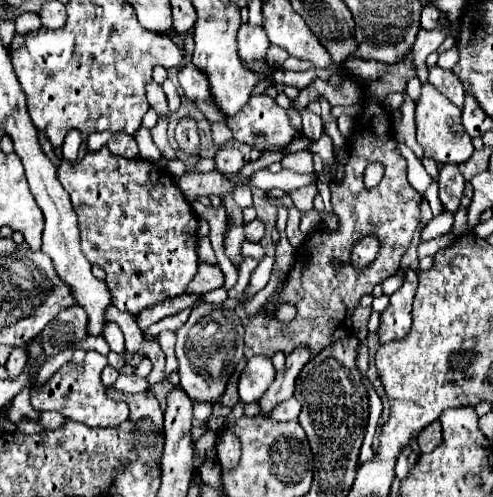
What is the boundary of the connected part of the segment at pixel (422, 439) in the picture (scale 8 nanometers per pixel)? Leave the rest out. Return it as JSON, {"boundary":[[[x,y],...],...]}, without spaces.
{"boundary":[[[436,420],[436,424],[430,424],[428,428],[424,428],[424,432],[420,432],[418,436],[418,446],[424,454],[432,452],[436,446],[442,444],[442,426],[440,422]]]}

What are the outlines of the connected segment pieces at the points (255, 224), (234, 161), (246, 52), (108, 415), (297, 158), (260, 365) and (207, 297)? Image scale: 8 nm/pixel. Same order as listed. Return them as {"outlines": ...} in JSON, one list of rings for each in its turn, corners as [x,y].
{"outlines":[[[[258,218],[252,220],[252,222],[248,222],[244,226],[244,236],[246,236],[248,242],[260,242],[260,238],[264,236],[264,224]]],[[[228,146],[228,148],[218,150],[214,160],[216,160],[216,170],[218,170],[218,172],[224,172],[224,174],[240,172],[242,166],[246,164],[242,152],[240,152],[238,148],[234,148],[234,146]]],[[[242,24],[238,30],[238,56],[242,62],[262,62],[266,58],[266,50],[270,48],[270,40],[264,34],[262,26]]],[[[88,350],[86,358],[84,358],[84,362],[80,366],[68,362],[52,378],[48,378],[48,382],[42,388],[34,386],[30,390],[32,406],[36,410],[54,410],[54,412],[62,414],[64,418],[74,420],[74,422],[82,422],[86,426],[102,426],[102,428],[106,428],[106,426],[116,426],[116,424],[124,422],[128,418],[128,406],[124,402],[108,400],[104,396],[104,386],[100,382],[100,372],[102,372],[102,368],[106,364],[108,364],[106,356],[98,354],[96,350]]],[[[300,150],[296,154],[288,154],[288,156],[282,158],[280,164],[282,164],[282,168],[298,172],[298,174],[310,174],[310,172],[314,172],[312,152],[310,150]]],[[[252,356],[246,362],[246,368],[240,374],[240,382],[238,382],[238,392],[240,398],[250,404],[260,400],[260,396],[264,394],[264,390],[268,390],[268,386],[274,380],[274,366],[272,360],[268,356]]],[[[221,287],[219,289],[201,295],[199,300],[204,303],[222,304],[226,300],[226,295],[228,297],[226,290]]]]}

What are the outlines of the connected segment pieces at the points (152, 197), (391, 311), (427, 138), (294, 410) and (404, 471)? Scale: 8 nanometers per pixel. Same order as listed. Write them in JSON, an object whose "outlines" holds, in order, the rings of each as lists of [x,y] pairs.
{"outlines":[[[[102,148],[98,152],[88,152],[76,164],[62,160],[58,180],[70,194],[78,216],[80,248],[90,264],[98,264],[106,272],[106,282],[112,288],[112,304],[118,310],[126,310],[136,316],[146,306],[158,304],[158,300],[168,300],[186,292],[186,286],[198,270],[198,216],[164,170],[156,170],[142,158],[128,160],[112,156],[108,148]]],[[[408,270],[402,288],[390,296],[390,304],[380,316],[380,328],[378,328],[380,344],[386,344],[390,340],[400,340],[410,332],[412,300],[416,288],[418,288],[418,274],[414,270]]],[[[430,82],[422,84],[422,94],[416,100],[416,124],[418,144],[422,146],[426,158],[436,160],[438,164],[462,164],[474,154],[472,138],[460,124],[460,108],[456,108],[446,96],[440,96]]],[[[288,398],[288,400],[280,402],[280,404],[270,412],[270,418],[279,422],[296,420],[298,414],[300,414],[301,408],[302,406],[296,398]]],[[[404,448],[404,452],[400,454],[398,462],[396,462],[396,478],[398,480],[406,480],[408,472],[412,470],[412,466],[418,462],[418,456],[412,452],[412,448]]]]}

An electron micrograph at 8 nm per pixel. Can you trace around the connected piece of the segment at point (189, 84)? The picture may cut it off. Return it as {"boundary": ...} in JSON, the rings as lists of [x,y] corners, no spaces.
{"boundary":[[[194,64],[182,66],[180,72],[178,72],[178,80],[180,80],[184,94],[192,102],[208,100],[208,80],[204,80],[204,74]]]}

